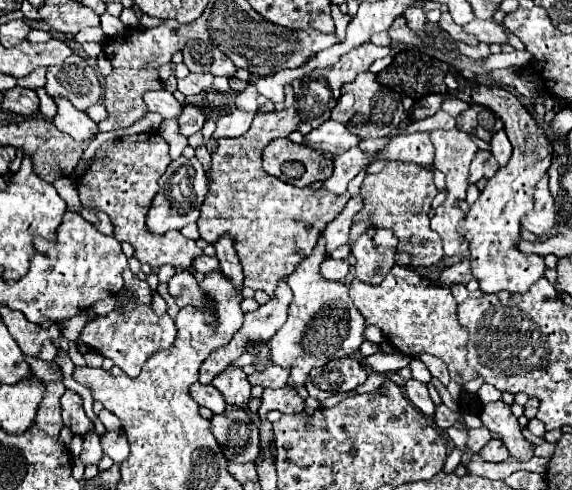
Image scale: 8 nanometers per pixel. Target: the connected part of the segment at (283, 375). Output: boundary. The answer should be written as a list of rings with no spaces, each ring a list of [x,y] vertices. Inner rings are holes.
[[[269,366],[267,370],[259,372],[259,374],[249,374],[247,376],[251,380],[251,384],[259,384],[263,388],[285,388],[287,386],[287,380],[289,380],[289,370],[287,368],[281,368],[281,366]]]

